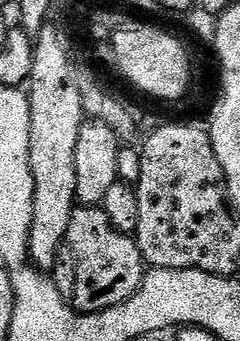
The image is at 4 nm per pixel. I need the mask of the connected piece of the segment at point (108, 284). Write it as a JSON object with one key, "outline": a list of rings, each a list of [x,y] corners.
{"outline":[[[76,205],[69,220],[65,244],[73,252],[77,264],[77,288],[73,305],[80,314],[108,310],[138,292],[145,273],[139,243],[132,235],[121,233],[98,205]]]}

